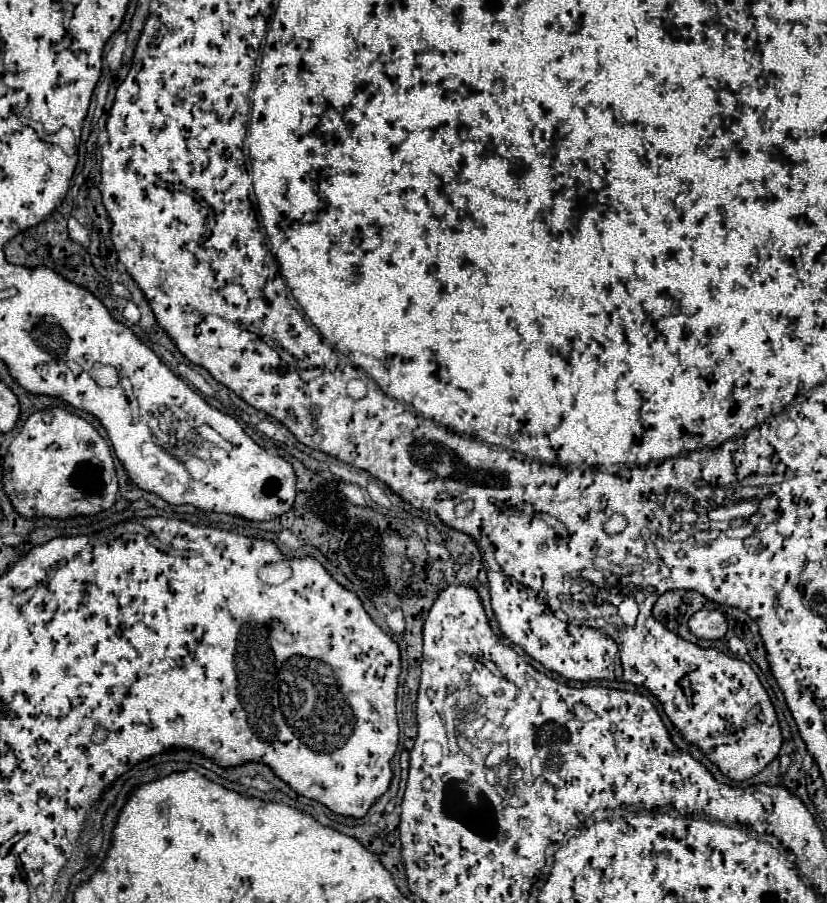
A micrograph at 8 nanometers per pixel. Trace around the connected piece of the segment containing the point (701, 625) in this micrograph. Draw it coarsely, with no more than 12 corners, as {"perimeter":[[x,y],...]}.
{"perimeter":[[697,611],[689,631],[717,641],[727,633],[721,611]]}

